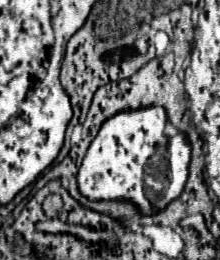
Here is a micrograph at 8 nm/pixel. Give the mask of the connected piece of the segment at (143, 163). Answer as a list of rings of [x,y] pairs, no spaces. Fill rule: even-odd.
[[[161,106],[119,112],[109,118],[91,142],[77,174],[77,188],[89,200],[125,200],[131,202],[139,214],[155,214],[165,210],[181,196],[191,160],[191,144],[185,134],[173,138],[163,136],[167,124]]]

